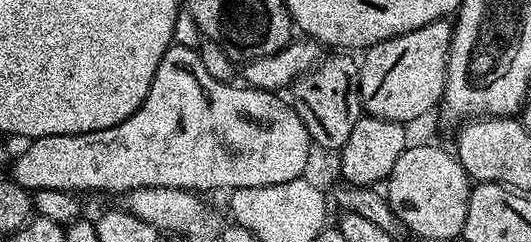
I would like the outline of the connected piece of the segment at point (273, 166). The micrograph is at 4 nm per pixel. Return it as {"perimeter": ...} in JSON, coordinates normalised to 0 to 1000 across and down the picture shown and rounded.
{"perimeter":[[[326,178],[313,227],[305,227],[290,343],[282,343],[282,376],[252,475],[192,541],[134,558],[104,550],[55,579],[30,682],[45,698],[47,752],[70,731],[75,756],[90,756],[96,731],[122,731],[130,785],[175,781],[181,798],[224,806],[237,806],[260,773],[435,789],[571,736],[589,595],[556,446],[518,380],[444,347],[403,326],[403,310],[388,298],[388,273],[369,202]]]}

